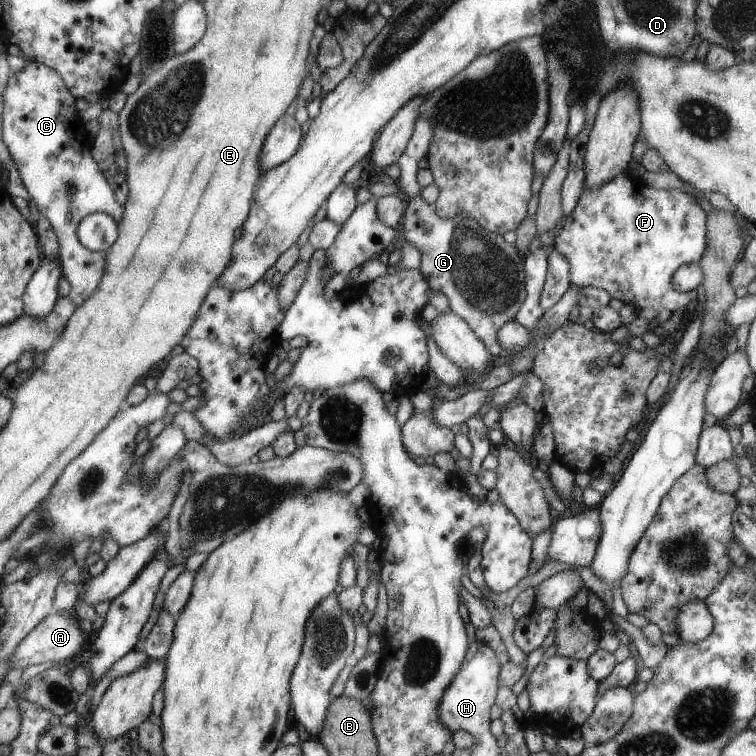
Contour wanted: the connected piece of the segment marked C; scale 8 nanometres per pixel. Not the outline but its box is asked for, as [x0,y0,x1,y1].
[1,61,124,307]

